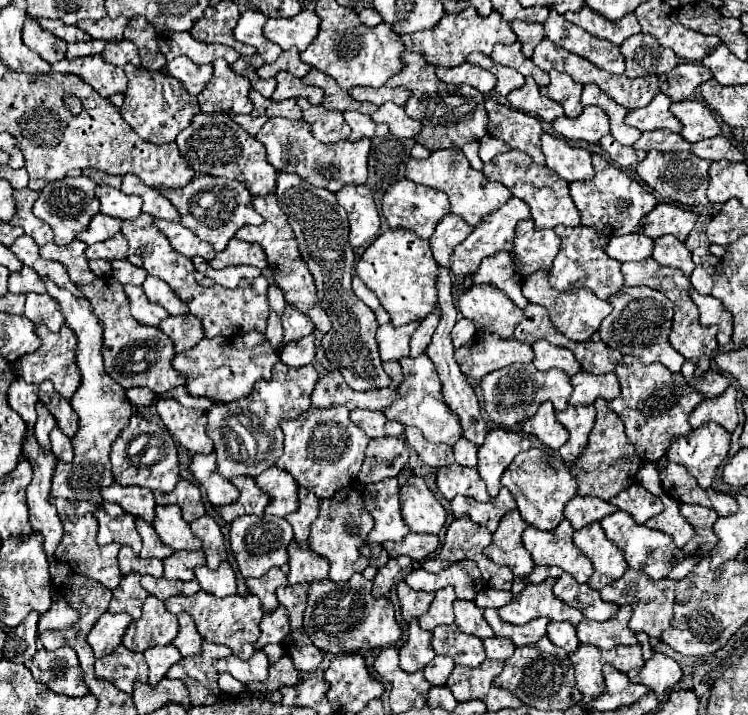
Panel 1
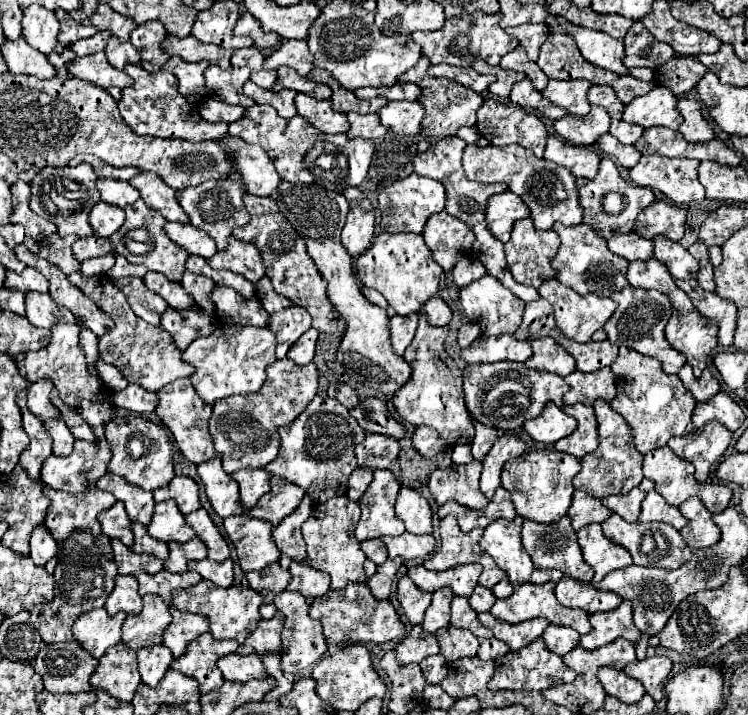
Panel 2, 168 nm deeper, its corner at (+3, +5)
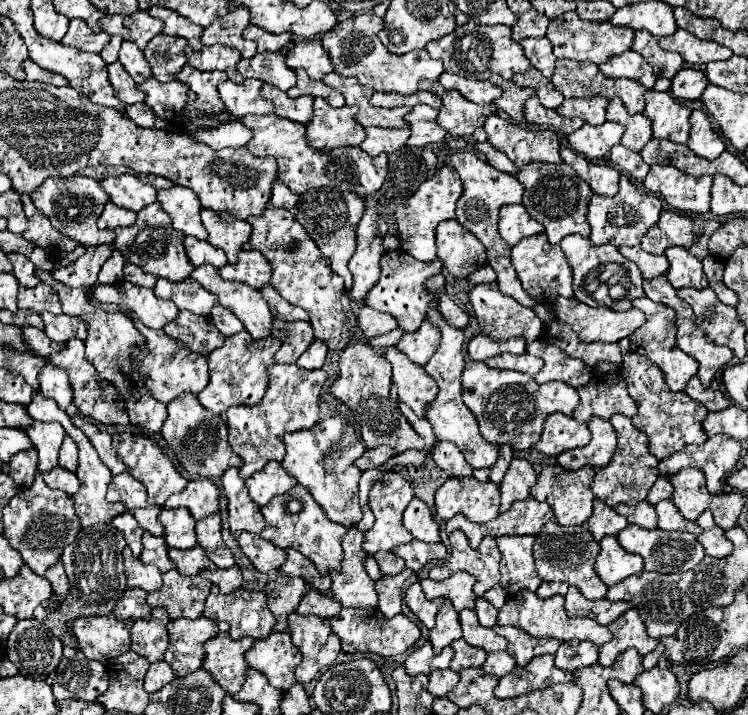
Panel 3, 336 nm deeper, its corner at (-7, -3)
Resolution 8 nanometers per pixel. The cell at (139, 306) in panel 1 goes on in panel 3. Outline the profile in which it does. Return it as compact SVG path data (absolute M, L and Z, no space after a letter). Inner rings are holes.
M116 282L116 284L92 284L88 288L92 298L100 304L116 304L134 312L148 328L162 330L168 322L178 316L178 308L174 302L160 300L154 296L154 290L140 288L132 282Z

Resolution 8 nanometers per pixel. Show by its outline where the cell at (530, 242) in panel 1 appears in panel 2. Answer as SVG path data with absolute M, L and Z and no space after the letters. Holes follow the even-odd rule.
M530 218L518 220L514 224L510 240L504 244L506 260L508 260L508 266L510 266L512 274L514 274L514 280L520 282L520 284L526 284L526 286L540 288L540 284L544 280L554 278L556 274L554 274L554 270L550 266L550 260L556 254L558 246L560 246L560 238L558 238L558 234L554 230L536 230Z

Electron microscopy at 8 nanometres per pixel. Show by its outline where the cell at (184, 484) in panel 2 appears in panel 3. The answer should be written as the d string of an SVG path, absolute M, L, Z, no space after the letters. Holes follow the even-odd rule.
M208 478L192 480L192 482L188 482L188 486L182 492L172 494L168 498L166 506L168 508L184 506L190 510L190 514L196 520L202 520L220 510L220 490Z

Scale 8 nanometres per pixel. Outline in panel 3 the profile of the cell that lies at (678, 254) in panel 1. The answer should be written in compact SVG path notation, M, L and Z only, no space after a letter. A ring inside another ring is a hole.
M668 248L666 258L670 260L670 268L666 272L670 284L680 290L680 288L706 288L708 280L702 274L702 262L694 258L686 248Z

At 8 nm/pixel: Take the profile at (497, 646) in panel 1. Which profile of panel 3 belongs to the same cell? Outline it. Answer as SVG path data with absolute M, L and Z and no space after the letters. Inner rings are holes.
M494 652L494 654L488 654L482 670L494 678L502 678L504 674L510 674L514 666L516 662L508 652Z

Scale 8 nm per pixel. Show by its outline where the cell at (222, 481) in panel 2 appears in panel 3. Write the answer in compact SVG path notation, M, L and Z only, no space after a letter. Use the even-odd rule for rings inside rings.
M228 468L222 476L222 484L228 498L228 520L232 536L238 538L242 532L260 534L264 530L264 518L256 502L252 502L252 498L248 496L246 484L240 478L238 468Z

